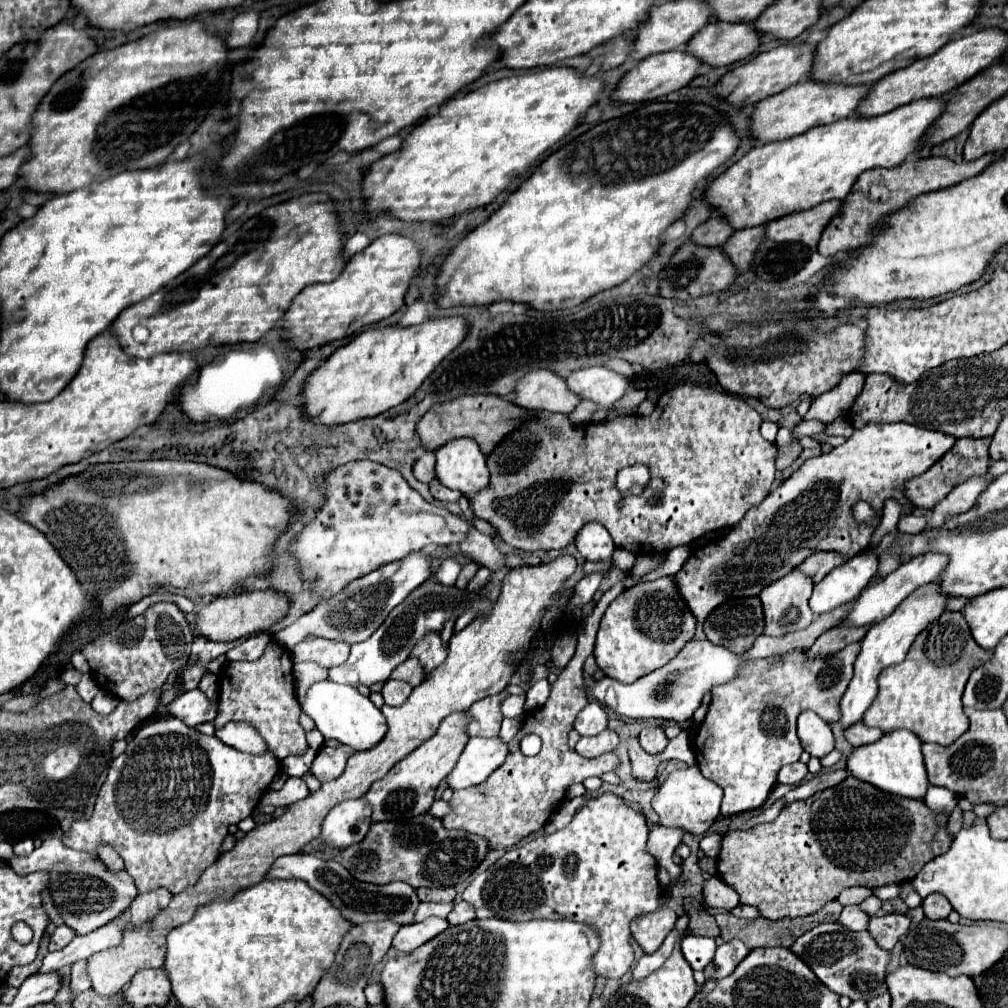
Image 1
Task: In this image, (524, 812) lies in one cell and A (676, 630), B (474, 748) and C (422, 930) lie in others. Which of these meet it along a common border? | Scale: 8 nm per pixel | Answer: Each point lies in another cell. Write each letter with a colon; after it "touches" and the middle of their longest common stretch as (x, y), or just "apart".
A: touches (601, 618)
B: touches (491, 772)
C: apart

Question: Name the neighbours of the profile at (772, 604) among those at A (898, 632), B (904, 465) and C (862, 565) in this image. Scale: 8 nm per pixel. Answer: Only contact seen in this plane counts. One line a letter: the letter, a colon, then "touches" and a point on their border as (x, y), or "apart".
A: apart
B: touches (777, 579)
C: touches (809, 600)

